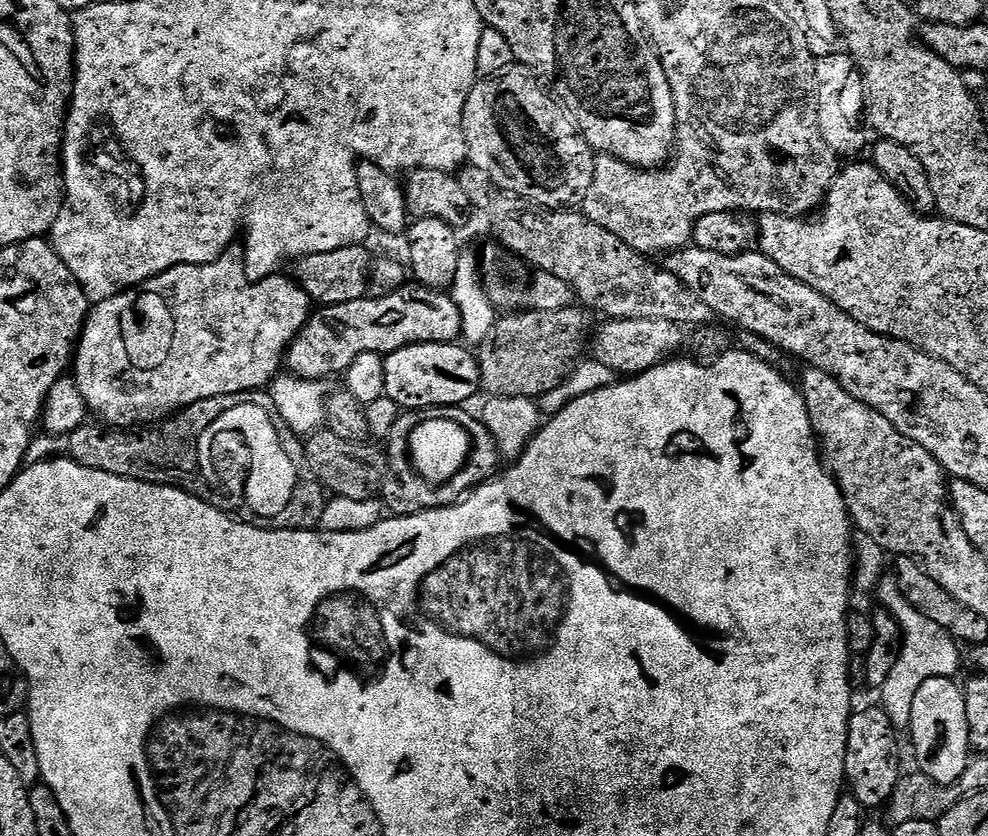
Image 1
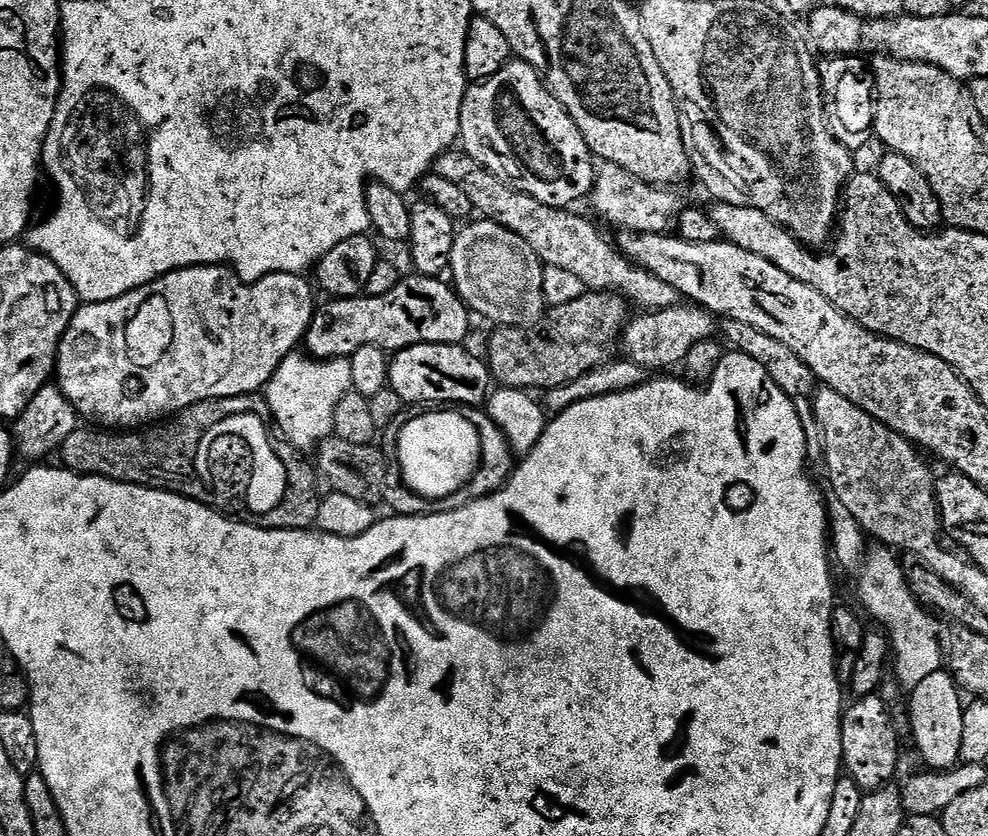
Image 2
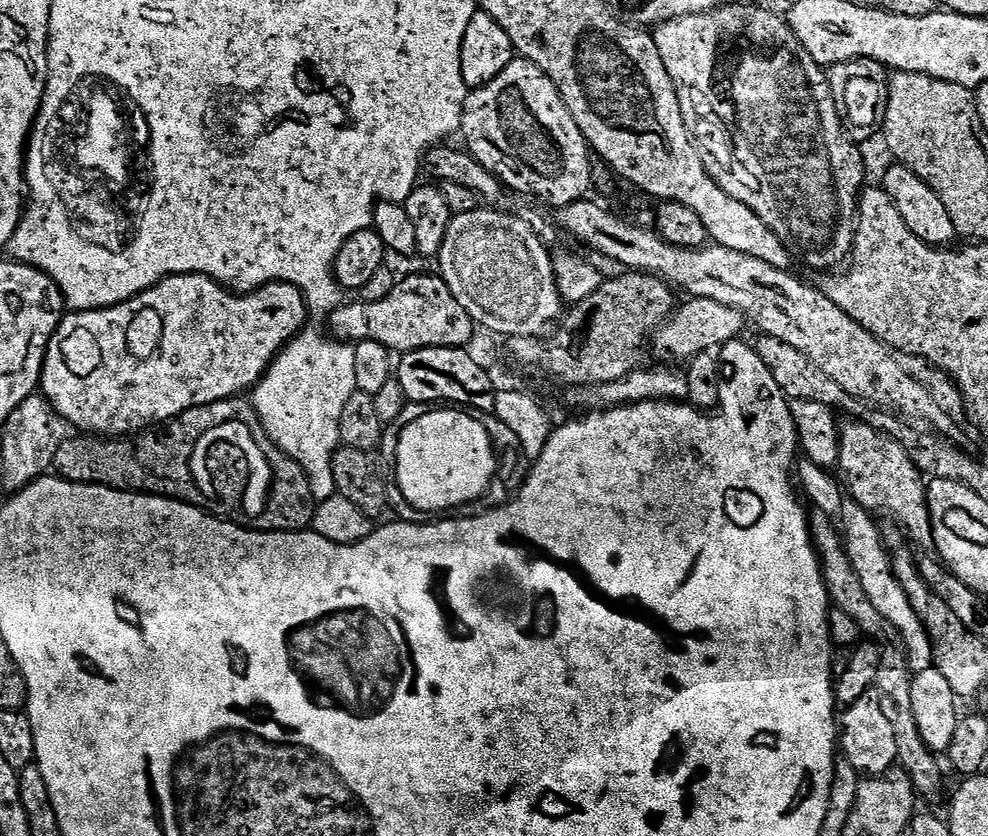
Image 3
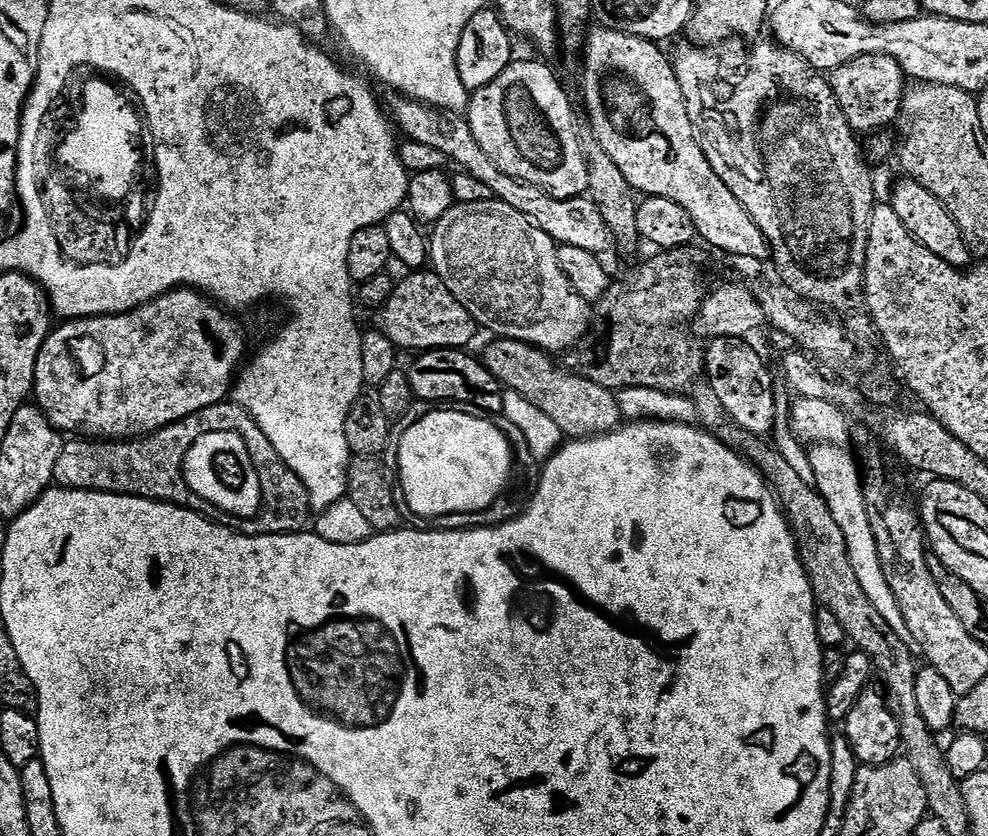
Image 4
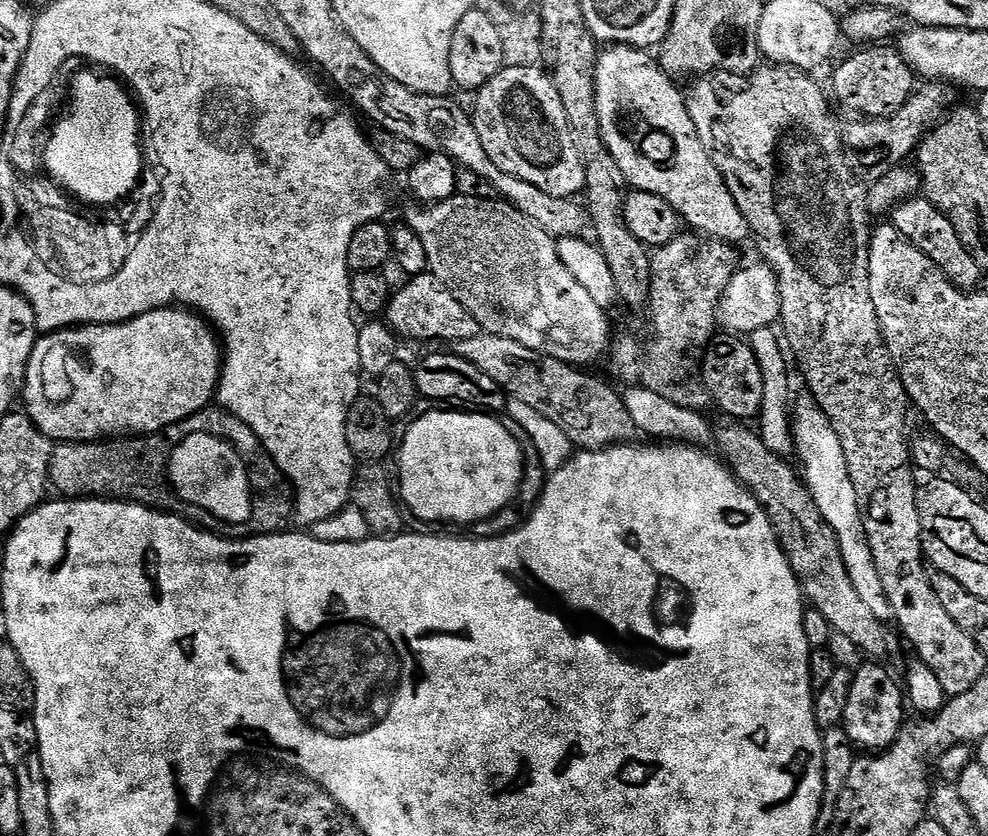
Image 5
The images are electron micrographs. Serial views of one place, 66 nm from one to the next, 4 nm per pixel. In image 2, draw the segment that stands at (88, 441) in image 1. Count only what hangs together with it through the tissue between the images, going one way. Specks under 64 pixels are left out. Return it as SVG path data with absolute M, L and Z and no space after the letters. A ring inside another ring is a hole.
M260 394L210 398L206 402L183 408L175 418L167 422L143 430L97 430L92 426L80 426L58 448L59 463L80 476L101 476L114 482L173 492L199 504L211 505L214 497L196 469L196 451L199 450L200 439L208 428L218 425L223 419L248 413L267 417L267 399Z

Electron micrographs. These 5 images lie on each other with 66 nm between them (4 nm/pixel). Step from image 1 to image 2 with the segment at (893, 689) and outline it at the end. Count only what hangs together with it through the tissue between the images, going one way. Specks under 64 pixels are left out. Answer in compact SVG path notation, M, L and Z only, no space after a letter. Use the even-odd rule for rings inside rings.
M887 546L869 547L858 580L860 600L865 608L863 611L869 617L872 615L878 623L885 624L880 626L886 629L890 637L894 660L900 663L900 687L911 690L921 685L930 674L943 669L946 664L946 644L942 639L942 628L940 632L939 626L936 625L937 617L921 604L910 590L901 557Z

